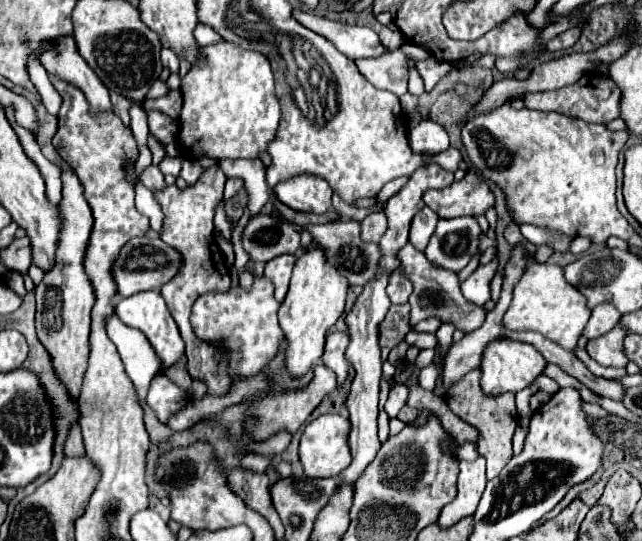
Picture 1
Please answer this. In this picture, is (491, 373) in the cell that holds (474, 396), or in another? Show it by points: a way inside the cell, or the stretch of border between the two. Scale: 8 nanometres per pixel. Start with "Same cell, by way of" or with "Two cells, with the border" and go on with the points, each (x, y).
Two cells, with the border (481, 366), (481, 386), (486, 395), (498, 396), (502, 393), (507, 392), (512, 392), (515, 394)

